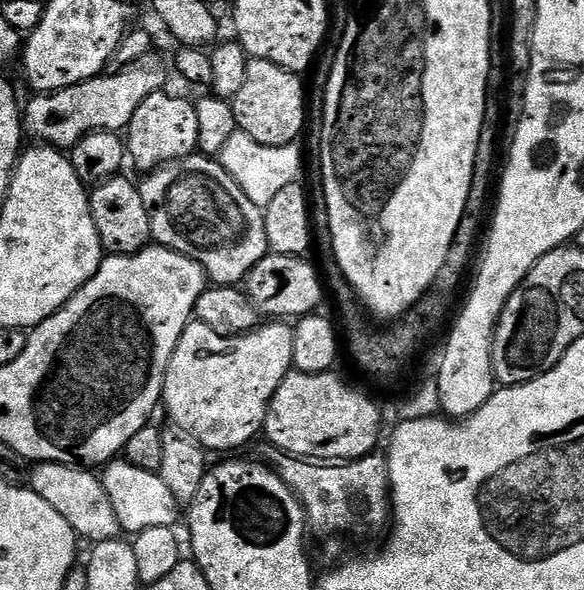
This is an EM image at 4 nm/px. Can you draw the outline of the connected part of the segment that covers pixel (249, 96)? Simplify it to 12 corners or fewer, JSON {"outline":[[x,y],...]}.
{"outline":[[249,60],[233,98],[238,132],[298,142],[307,121],[300,74]]}

